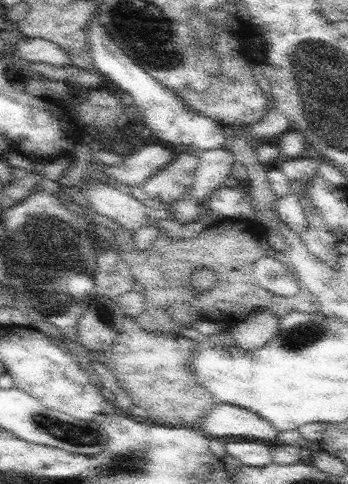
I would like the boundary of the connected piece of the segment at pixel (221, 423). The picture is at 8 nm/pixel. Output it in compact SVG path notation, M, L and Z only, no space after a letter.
M217 403L201 421L201 430L213 438L233 436L241 440L275 440L279 430L257 412L235 406Z

